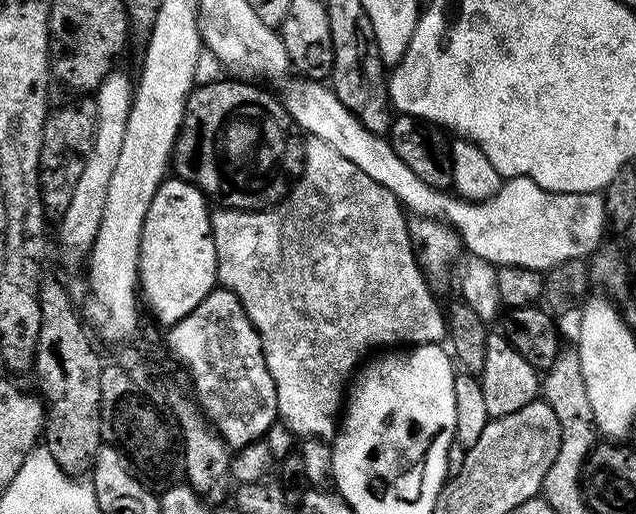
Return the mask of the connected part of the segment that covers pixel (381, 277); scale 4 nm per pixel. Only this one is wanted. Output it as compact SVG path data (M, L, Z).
M312 136L306 138L303 146L303 172L299 174L287 196L279 204L270 206L266 211L219 207L212 212L211 234L217 251L218 284L222 288L228 289L230 293L235 293L241 307L245 307L245 315L253 323L253 327L261 339L269 375L273 375L279 417L282 424L289 426L300 438L334 438L337 432L337 422L341 417L341 406L345 401L345 390L348 388L357 366L364 360L363 353L377 348L378 345L387 345L383 347L434 345L442 342L448 336L447 318L441 305L439 309L438 303L435 302L435 297L431 294L430 289L432 286L417 260L417 249L412 242L408 222L409 217L404 207L388 189L381 187L381 183L369 179L369 175L365 175L365 171L361 171L361 167L357 167L357 163L349 163L349 159L345 159L345 155L341 155L335 148L329 147L329 143Z

